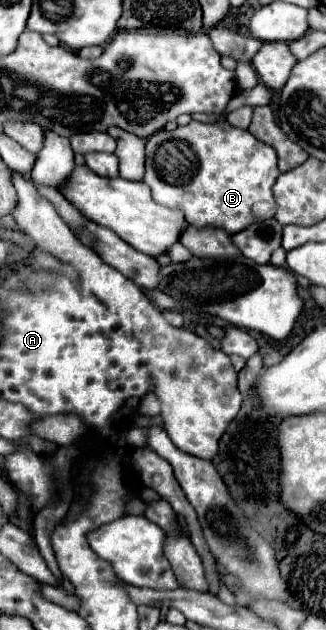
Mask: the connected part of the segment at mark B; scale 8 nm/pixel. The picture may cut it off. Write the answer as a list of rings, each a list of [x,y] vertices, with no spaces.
[[[191,120],[173,132],[159,130],[147,140],[147,162],[143,182],[151,188],[155,202],[181,208],[195,228],[223,228],[229,234],[245,230],[253,222],[273,218],[273,184],[279,176],[277,154],[271,146],[229,122],[203,124]]]

